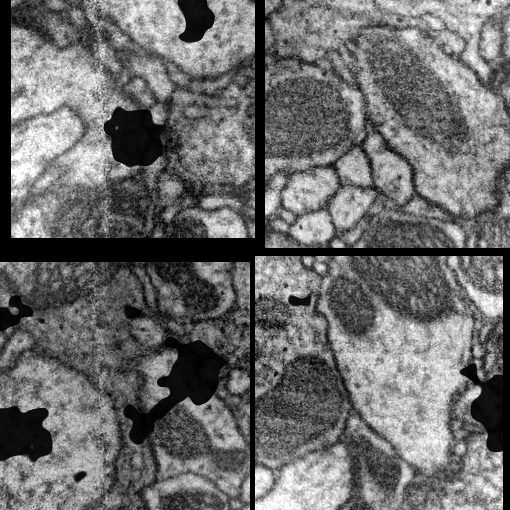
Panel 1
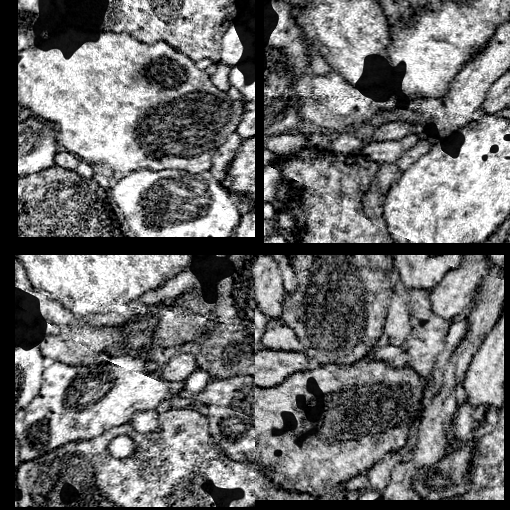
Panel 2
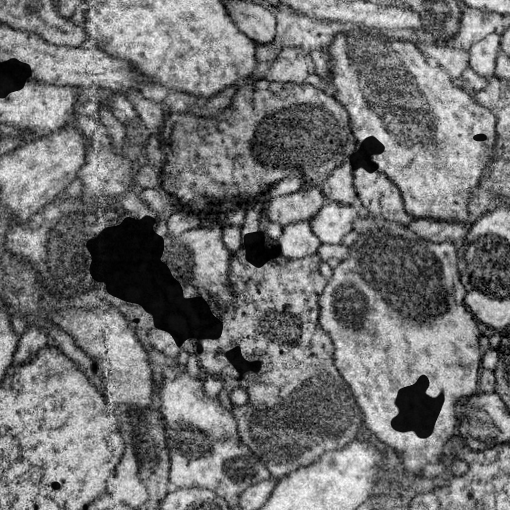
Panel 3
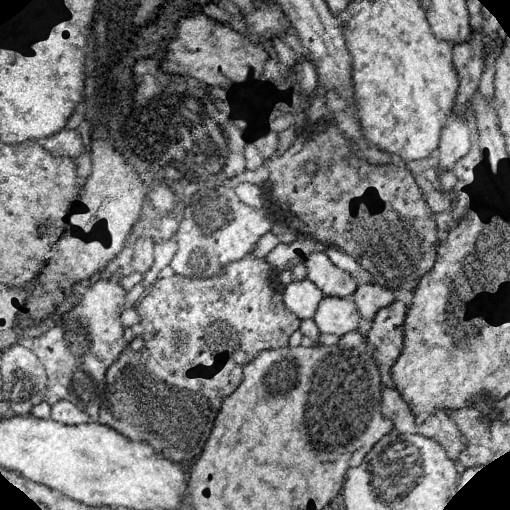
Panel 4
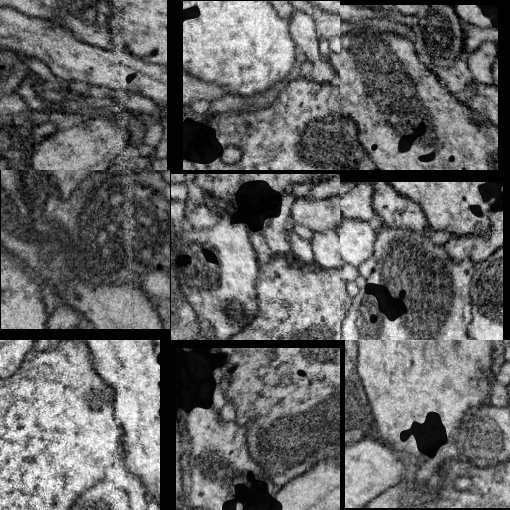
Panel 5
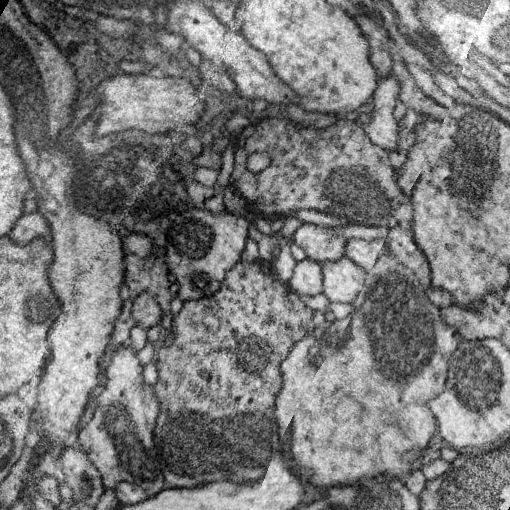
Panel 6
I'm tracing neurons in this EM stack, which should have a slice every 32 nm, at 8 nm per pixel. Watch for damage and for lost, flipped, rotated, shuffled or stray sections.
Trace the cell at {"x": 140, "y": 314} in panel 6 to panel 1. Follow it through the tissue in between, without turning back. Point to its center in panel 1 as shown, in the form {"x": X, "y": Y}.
{"x": 150, "y": 333}

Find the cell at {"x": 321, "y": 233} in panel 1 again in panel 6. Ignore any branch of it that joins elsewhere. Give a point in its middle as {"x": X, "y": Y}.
{"x": 307, "y": 280}

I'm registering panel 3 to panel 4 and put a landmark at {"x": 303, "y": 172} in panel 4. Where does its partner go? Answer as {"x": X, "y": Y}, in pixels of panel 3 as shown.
{"x": 194, "y": 165}

